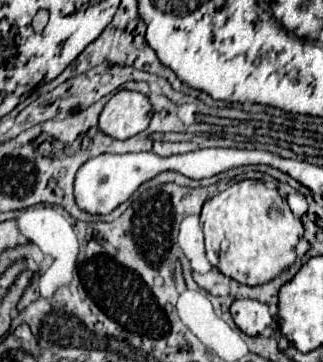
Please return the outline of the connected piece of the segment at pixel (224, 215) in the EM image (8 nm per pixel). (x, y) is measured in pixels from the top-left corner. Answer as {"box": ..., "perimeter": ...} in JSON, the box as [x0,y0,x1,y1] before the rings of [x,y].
{"box":[200,180,304,286],"perimeter":[[[258,180],[236,182],[206,200],[200,222],[204,228],[208,262],[224,276],[246,286],[266,284],[292,266],[296,260],[296,244],[304,232],[300,218],[290,212],[286,198]]]}

